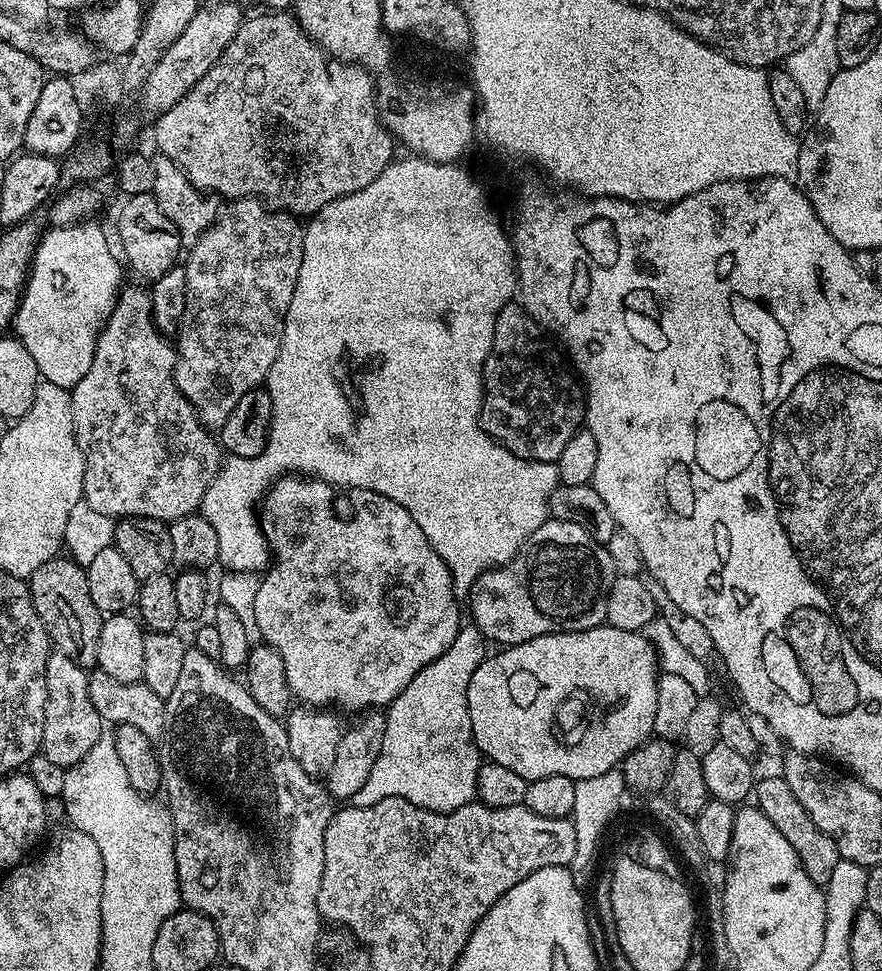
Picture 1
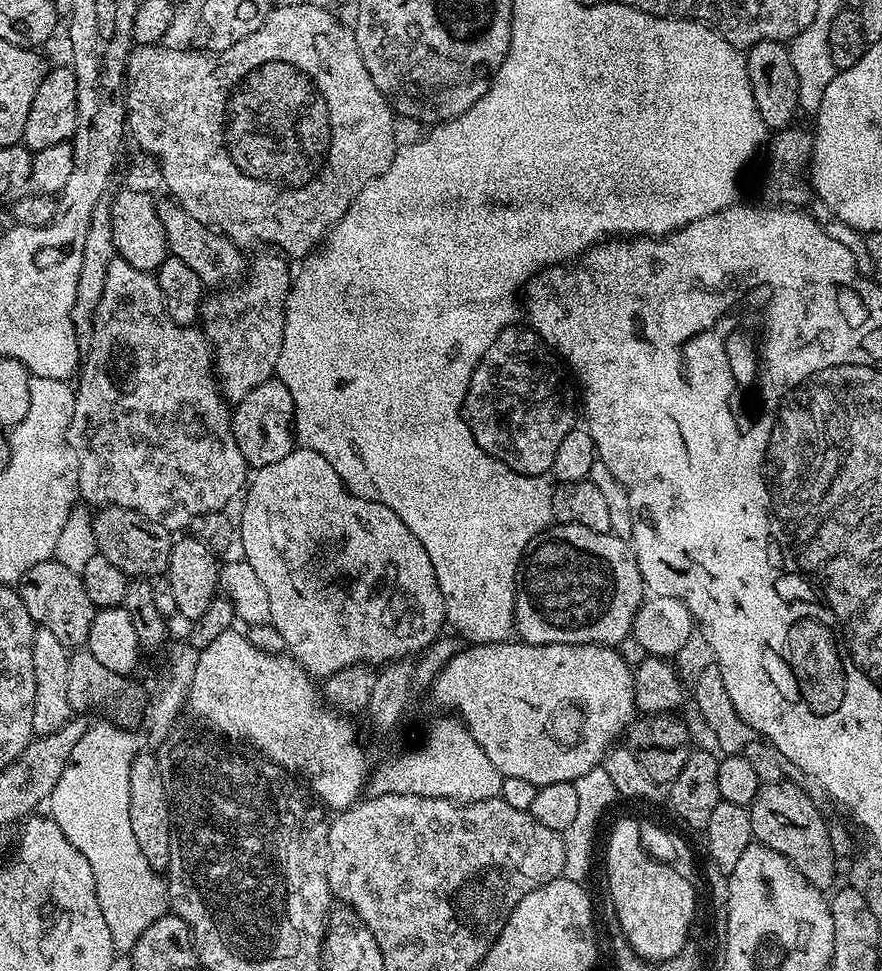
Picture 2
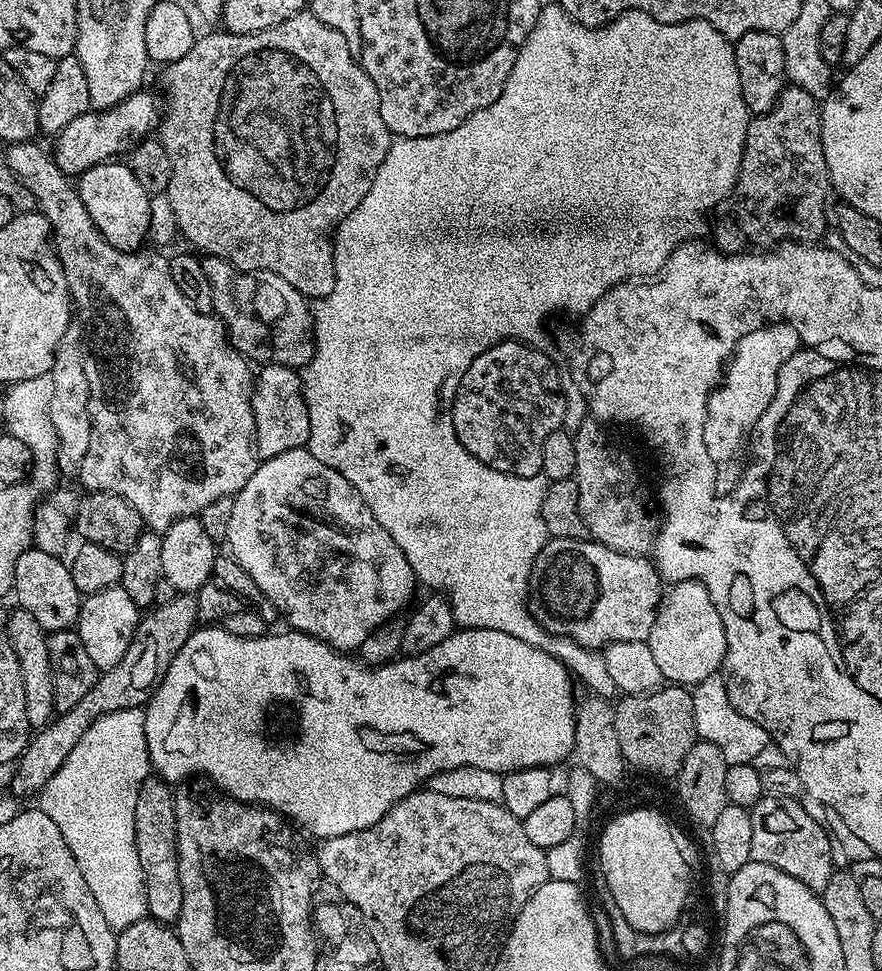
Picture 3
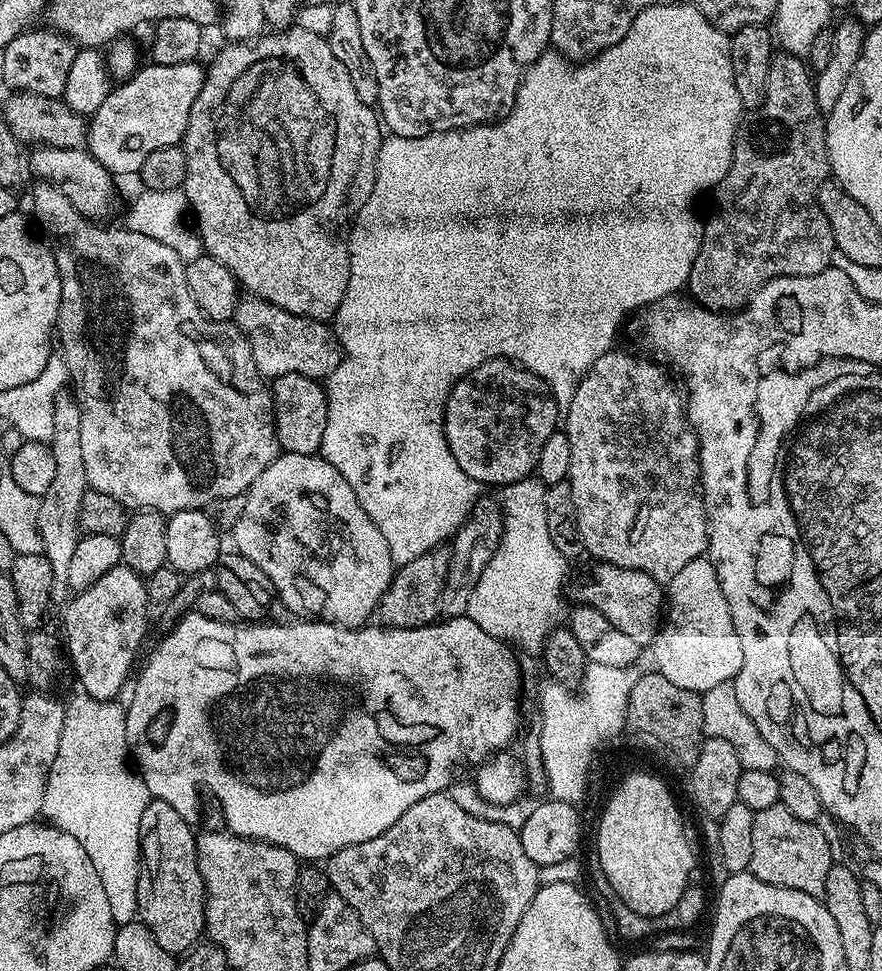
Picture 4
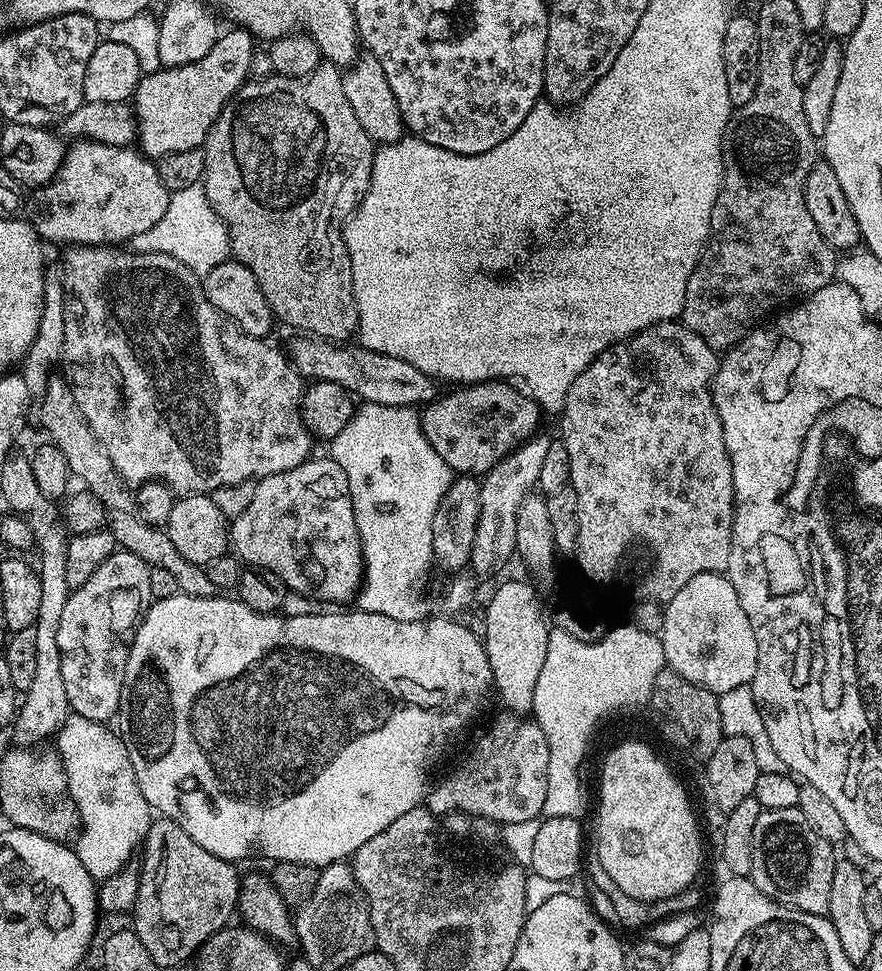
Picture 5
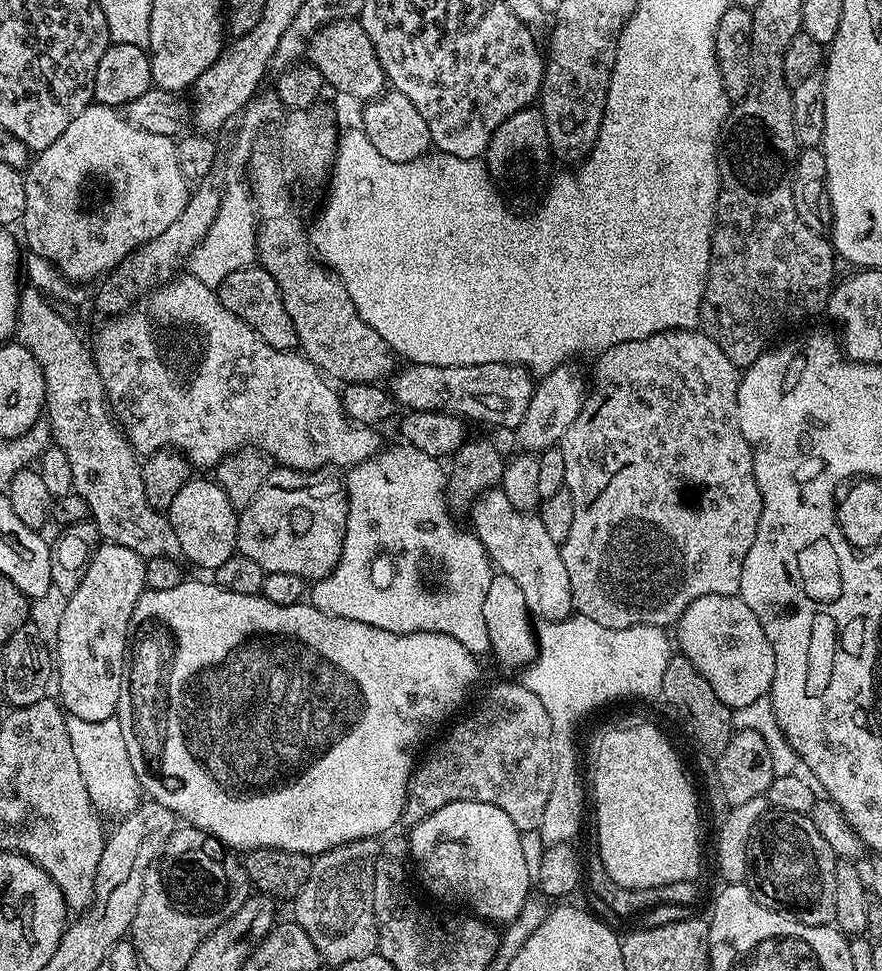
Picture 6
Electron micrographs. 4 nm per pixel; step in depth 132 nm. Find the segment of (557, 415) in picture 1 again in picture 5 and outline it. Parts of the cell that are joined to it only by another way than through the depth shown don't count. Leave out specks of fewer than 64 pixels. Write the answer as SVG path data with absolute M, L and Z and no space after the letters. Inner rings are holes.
M481 380L478 384L467 384L452 390L449 396L441 395L423 409L420 425L434 450L438 450L438 458L446 462L446 466L456 474L483 474L495 464L502 462L506 454L510 454L520 444L524 444L531 436L537 435L542 417L542 409L531 395L525 394L519 387L503 380Z

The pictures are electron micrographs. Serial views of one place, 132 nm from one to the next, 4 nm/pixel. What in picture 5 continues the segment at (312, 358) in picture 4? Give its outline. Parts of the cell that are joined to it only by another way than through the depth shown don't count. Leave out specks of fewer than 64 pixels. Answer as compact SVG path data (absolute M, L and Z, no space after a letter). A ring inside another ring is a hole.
M296 338L290 351L292 365L309 381L325 380L342 386L353 397L369 404L381 404L387 408L416 408L427 406L437 399L437 381L422 374L418 366L402 362L402 358L387 356L363 346L337 346L319 338Z

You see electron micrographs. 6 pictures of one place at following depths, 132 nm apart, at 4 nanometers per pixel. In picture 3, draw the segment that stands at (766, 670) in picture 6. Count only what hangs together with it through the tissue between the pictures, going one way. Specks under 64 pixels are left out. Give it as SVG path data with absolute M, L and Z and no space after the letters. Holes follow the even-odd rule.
M677 580L663 593L647 644L662 670L665 681L693 686L721 671L726 654L726 630L704 584Z

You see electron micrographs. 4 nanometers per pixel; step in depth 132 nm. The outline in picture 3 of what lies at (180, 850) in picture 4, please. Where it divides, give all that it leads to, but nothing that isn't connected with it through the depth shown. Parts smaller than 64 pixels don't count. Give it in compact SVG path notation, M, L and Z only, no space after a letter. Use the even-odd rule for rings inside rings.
M149 778L142 782L138 790L138 802L134 806L134 842L138 850L138 862L142 866L148 916L169 926L175 925L182 910L182 882L178 878L173 795L173 789L165 781Z

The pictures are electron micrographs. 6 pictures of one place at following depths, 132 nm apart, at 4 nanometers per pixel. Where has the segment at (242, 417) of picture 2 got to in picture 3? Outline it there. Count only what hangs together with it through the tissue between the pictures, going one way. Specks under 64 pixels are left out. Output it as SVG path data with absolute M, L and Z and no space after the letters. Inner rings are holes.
M265 364L255 373L252 386L252 409L254 410L254 447L261 461L274 458L278 454L286 454L286 450L305 447L310 438L310 414L304 401L302 376L295 368L287 368L284 364Z

